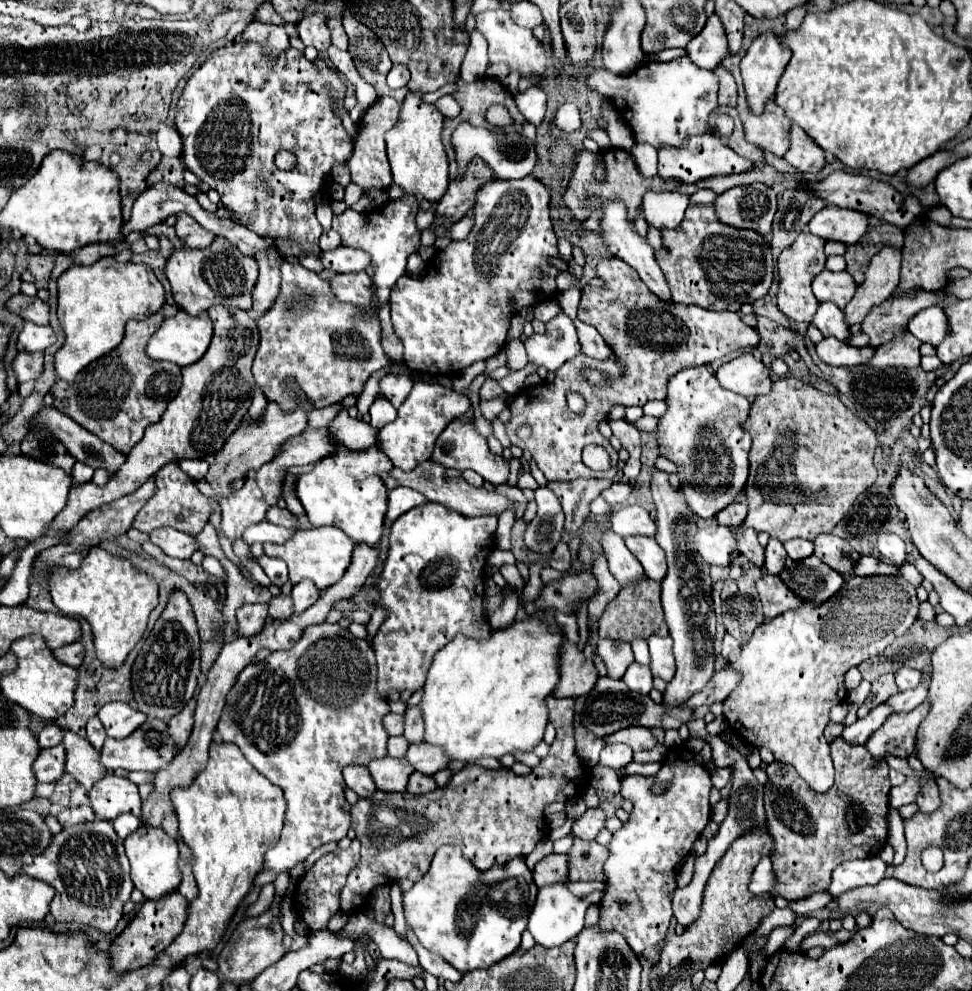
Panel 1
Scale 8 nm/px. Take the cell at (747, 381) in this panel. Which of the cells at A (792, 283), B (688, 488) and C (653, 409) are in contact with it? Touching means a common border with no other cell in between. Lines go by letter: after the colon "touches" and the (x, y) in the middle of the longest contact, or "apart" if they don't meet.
A: apart
B: touches (729, 389)
C: apart

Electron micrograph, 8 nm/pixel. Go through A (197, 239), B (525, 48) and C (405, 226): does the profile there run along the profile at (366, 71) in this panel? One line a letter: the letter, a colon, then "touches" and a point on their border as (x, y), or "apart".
A: apart
B: apart
C: apart

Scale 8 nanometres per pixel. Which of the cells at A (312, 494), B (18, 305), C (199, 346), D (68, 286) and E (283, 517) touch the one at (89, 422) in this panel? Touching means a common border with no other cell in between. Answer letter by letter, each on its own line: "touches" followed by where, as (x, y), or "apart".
A: apart
B: apart
C: touches (158, 359)
D: touches (107, 351)
E: apart

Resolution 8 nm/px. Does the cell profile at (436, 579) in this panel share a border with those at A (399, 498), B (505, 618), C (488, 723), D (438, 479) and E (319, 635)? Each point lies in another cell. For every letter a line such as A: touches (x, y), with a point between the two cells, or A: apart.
A: touches (409, 509)
B: touches (489, 623)
C: touches (449, 643)
D: touches (458, 512)
E: touches (377, 671)

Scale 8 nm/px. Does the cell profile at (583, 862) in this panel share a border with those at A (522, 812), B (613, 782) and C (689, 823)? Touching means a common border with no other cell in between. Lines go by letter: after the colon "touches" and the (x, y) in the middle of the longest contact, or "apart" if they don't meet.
A: apart
B: apart
C: touches (604, 864)

